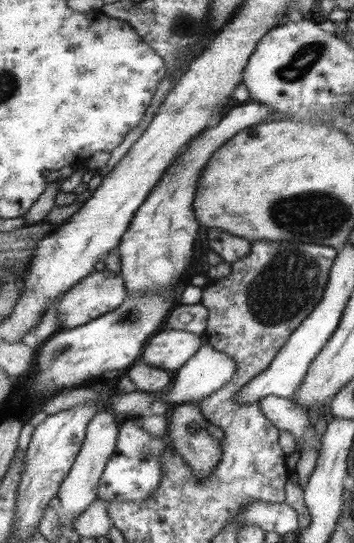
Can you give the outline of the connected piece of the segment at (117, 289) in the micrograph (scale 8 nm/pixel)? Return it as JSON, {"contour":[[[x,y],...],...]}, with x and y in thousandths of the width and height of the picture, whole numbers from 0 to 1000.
{"contour":[[[291,495],[263,497],[243,510],[229,512],[212,525],[201,525],[175,543],[161,565],[161,586],[175,591],[164,608],[203,606],[237,599],[288,578],[325,571],[347,560],[353,547],[364,545],[350,514],[336,503]]]}

